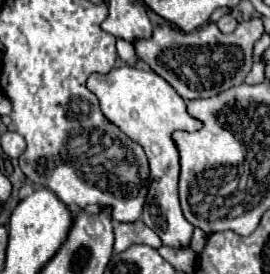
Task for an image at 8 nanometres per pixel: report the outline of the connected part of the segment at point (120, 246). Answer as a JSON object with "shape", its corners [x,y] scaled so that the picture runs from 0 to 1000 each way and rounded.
{"shape":[[[526,807],[496,814],[422,814],[422,923],[452,923],[496,887],[533,887],[570,909],[600,901],[600,880],[585,880],[585,858],[541,828]]]}

